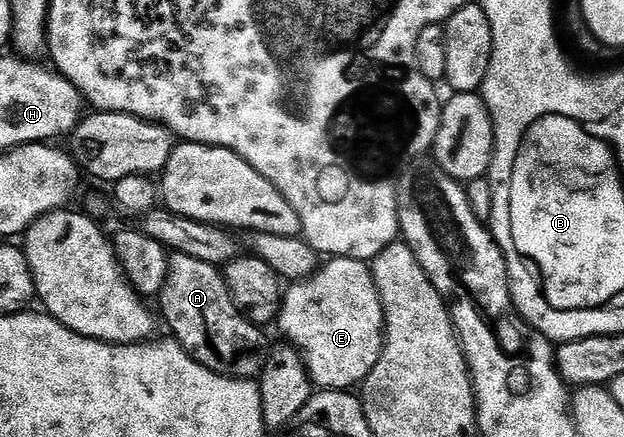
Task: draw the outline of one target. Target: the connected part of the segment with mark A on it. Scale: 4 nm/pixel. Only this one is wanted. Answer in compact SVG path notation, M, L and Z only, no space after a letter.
M169 253L168 256L168 271L166 272L166 280L164 281L164 286L161 288L158 295L158 303L160 302L160 314L159 317L162 319L164 317L164 322L166 325L172 329L171 337L175 341L180 343L181 348L188 353L191 358L198 364L202 364L206 368L210 368L216 374L221 374L227 378L247 378L249 380L255 379L259 375L262 369L262 354L260 358L260 349L264 346L264 338L262 335L261 327L254 325L251 320L247 318L245 314L241 314L240 310L236 307L236 302L230 296L228 291L228 285L224 279L223 273L217 267L211 266L210 264L202 264L202 260L194 260L194 256L182 256L181 254Z

